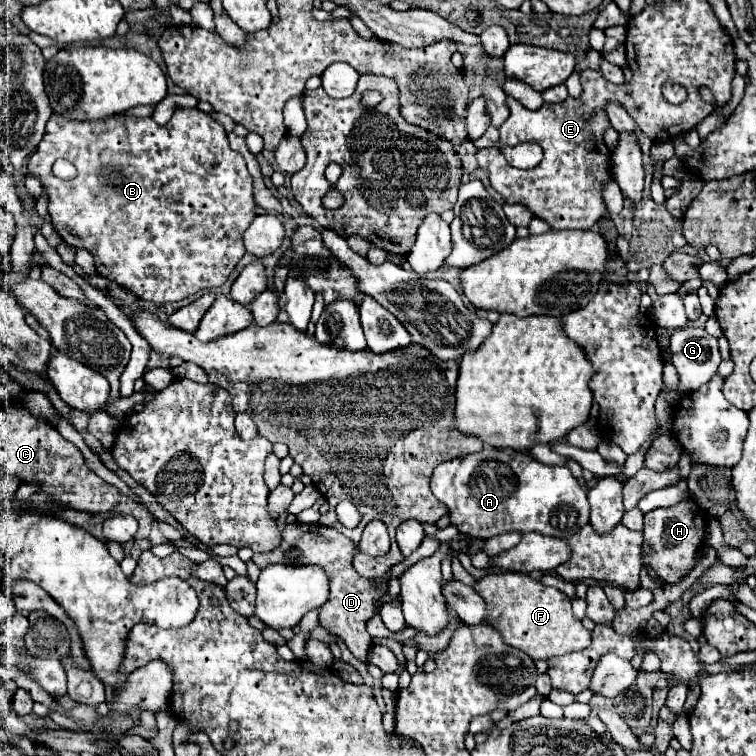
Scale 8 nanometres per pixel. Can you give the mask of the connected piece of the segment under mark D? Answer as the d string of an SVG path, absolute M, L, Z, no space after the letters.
M288 523L284 533L282 533L282 543L278 549L268 551L268 553L254 553L252 561L264 569L274 563L284 563L284 565L320 565L330 573L330 599L326 605L320 607L320 625L334 637L342 639L346 647L352 651L354 657L366 663L368 651L372 647L370 635L366 631L366 621L378 613L378 605L374 603L376 597L386 593L386 587L374 589L370 579L364 579L356 573L352 567L352 557L354 557L356 545L344 537L340 531L324 527L324 525L304 525L304 523Z

